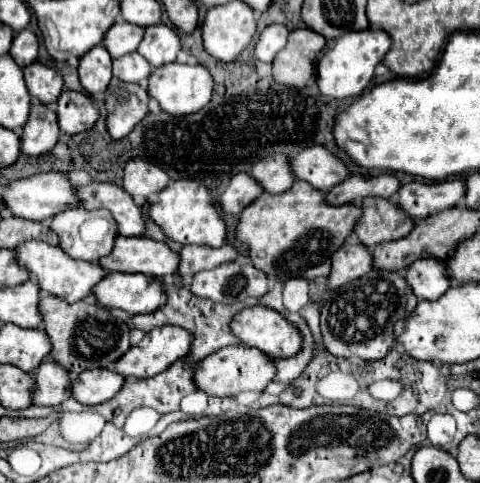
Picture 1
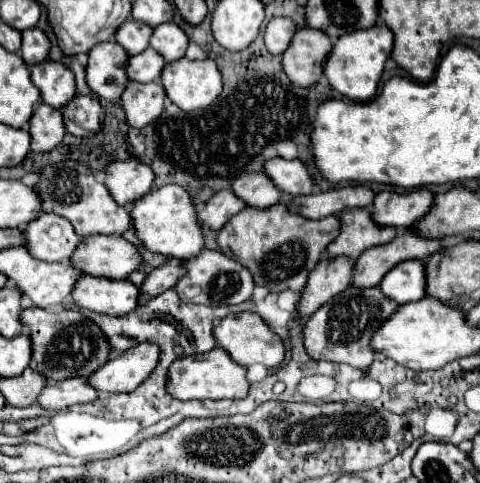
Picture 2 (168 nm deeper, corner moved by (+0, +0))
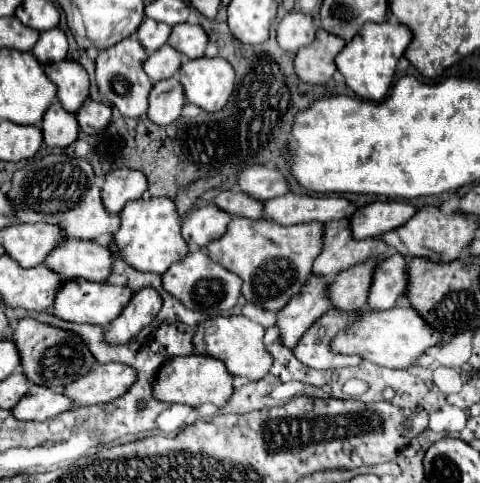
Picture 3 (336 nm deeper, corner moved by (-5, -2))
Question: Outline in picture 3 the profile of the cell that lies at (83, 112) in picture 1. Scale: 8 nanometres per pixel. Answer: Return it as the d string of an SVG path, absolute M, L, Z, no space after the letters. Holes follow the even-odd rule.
M94 100L84 102L84 106L76 114L78 124L86 134L96 134L98 130L106 128L110 122L110 116L112 116L112 108L104 102L94 102Z

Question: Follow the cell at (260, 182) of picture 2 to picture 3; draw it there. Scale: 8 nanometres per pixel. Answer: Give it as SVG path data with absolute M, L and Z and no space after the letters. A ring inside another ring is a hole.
M222 190L218 196L214 196L214 206L220 210L232 214L232 216L242 216L242 218L260 218L260 202L252 202L246 194L234 192L234 190Z

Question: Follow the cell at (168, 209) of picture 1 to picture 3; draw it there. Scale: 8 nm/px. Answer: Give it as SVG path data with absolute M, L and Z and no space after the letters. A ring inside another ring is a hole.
M144 198L134 200L124 206L120 212L120 228L114 234L114 244L122 260L138 272L164 274L176 258L182 258L188 252L186 242L180 238L180 216L176 212L174 200L170 198Z

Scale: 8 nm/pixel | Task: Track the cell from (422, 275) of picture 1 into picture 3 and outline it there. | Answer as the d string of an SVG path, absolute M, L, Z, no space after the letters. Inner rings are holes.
M394 252L380 260L374 268L368 292L368 306L372 310L394 308L396 302L404 296L404 286L408 286L406 260Z

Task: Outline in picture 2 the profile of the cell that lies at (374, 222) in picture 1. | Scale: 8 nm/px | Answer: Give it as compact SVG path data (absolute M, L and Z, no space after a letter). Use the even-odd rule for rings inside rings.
M347 208L339 214L341 234L327 246L331 256L349 256L357 260L363 250L387 244L397 236L397 228L379 226L367 208Z

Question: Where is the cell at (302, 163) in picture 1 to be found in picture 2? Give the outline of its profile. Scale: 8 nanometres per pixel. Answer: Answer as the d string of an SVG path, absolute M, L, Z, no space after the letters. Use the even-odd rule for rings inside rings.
M273 158L267 160L267 164L263 166L263 170L267 172L267 176L271 176L271 180L275 182L275 186L289 196L305 196L311 194L315 180L307 170L307 164L301 162L299 158L293 160L285 160L285 158Z

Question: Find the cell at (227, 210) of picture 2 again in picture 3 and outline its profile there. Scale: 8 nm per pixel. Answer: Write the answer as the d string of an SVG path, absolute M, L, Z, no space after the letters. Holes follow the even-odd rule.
M206 204L182 222L182 238L186 244L206 248L212 240L218 240L224 234L230 220L228 214L220 214L220 210L212 210L212 204Z

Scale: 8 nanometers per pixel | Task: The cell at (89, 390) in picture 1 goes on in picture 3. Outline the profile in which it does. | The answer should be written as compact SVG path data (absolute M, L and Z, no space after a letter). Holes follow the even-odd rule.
M30 386L28 394L20 398L10 412L16 420L44 422L66 410L70 410L68 398L64 398L58 390L48 390L46 386Z

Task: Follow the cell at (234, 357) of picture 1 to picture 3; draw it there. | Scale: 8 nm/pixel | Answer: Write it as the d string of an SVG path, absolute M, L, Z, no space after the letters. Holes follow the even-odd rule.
M200 354L190 356L176 356L162 364L162 368L156 374L156 380L152 382L152 394L158 402L168 404L186 404L192 408L198 408L206 402L222 408L228 398L232 396L232 376L228 370L224 370L224 364L214 358L200 358Z

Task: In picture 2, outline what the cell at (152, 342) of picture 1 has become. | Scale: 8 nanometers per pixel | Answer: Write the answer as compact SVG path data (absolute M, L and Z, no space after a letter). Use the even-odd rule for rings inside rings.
M143 342L135 348L125 350L121 356L109 360L99 372L89 376L93 388L101 394L111 392L131 392L139 386L159 364L159 346L153 342Z

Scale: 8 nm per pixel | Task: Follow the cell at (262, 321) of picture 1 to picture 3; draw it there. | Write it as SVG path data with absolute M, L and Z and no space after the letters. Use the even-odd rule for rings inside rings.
M218 316L218 318L208 318L196 326L192 344L196 354L202 356L206 354L210 358L222 360L232 376L260 380L268 372L268 366L272 366L272 358L268 358L262 336L264 336L264 328L246 316L228 316L228 318Z

